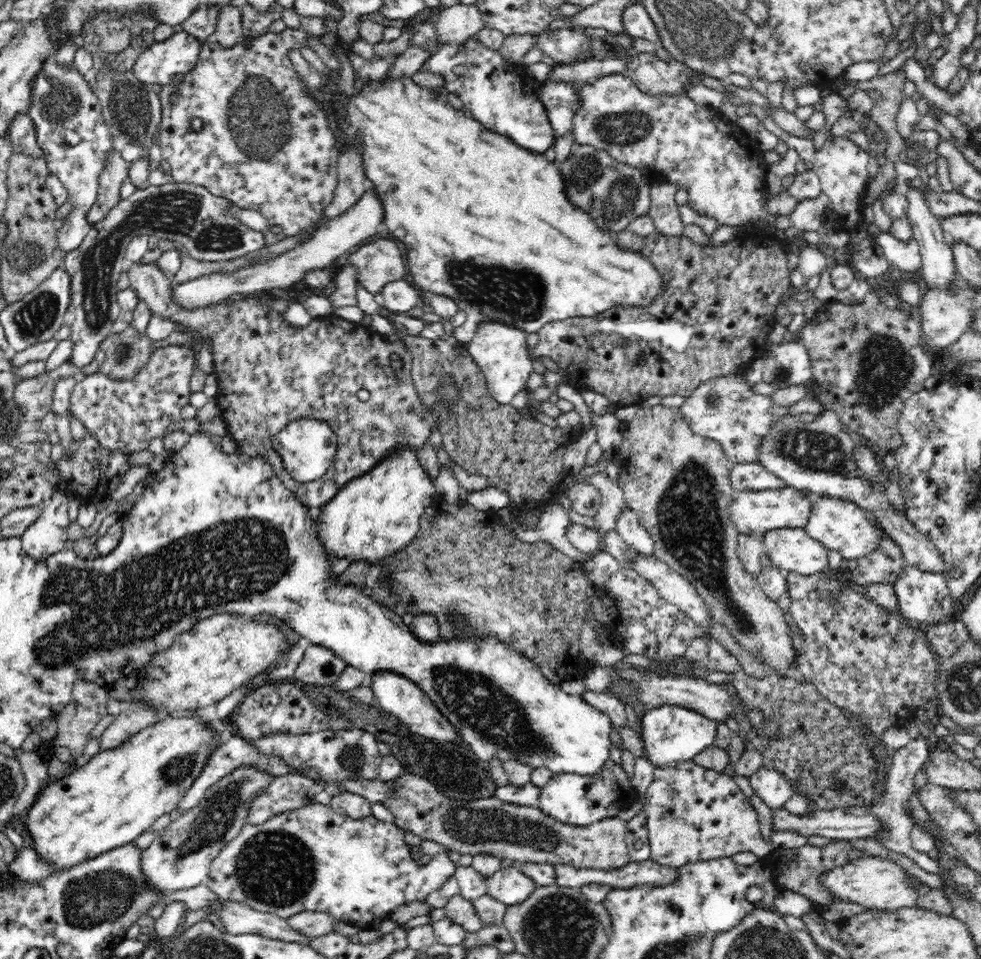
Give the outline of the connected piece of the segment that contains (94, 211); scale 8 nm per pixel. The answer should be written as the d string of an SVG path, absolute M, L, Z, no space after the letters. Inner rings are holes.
M112 148L108 162L106 162L106 170L100 177L98 198L85 214L85 218L92 225L102 222L104 216L108 216L108 212L121 200L119 197L120 187L127 178L127 166L128 162L124 161L120 157L120 153Z

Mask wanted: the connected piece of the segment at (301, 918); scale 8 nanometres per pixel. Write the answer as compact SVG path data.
M304 911L290 916L287 921L292 929L298 930L301 934L306 934L306 937L312 939L335 932L336 924L340 920L326 912Z

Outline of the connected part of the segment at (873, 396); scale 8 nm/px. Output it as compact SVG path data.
M870 288L864 302L846 305L836 300L823 304L807 325L799 330L796 338L806 345L811 356L814 384L812 391L821 403L822 413L832 410L838 416L840 423L859 441L880 445L891 452L899 448L903 437L898 426L894 424L898 422L906 400L916 391L924 390L922 383L932 374L934 365L934 359L929 356L925 349L926 344L922 340L921 321L912 318L910 313L902 309L886 309L884 305L878 303L873 288Z

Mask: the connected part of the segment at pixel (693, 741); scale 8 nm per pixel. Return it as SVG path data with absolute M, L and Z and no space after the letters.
M658 706L649 709L638 722L639 733L646 747L646 758L654 766L674 765L676 762L690 761L696 754L714 745L718 722L703 714L680 706Z

